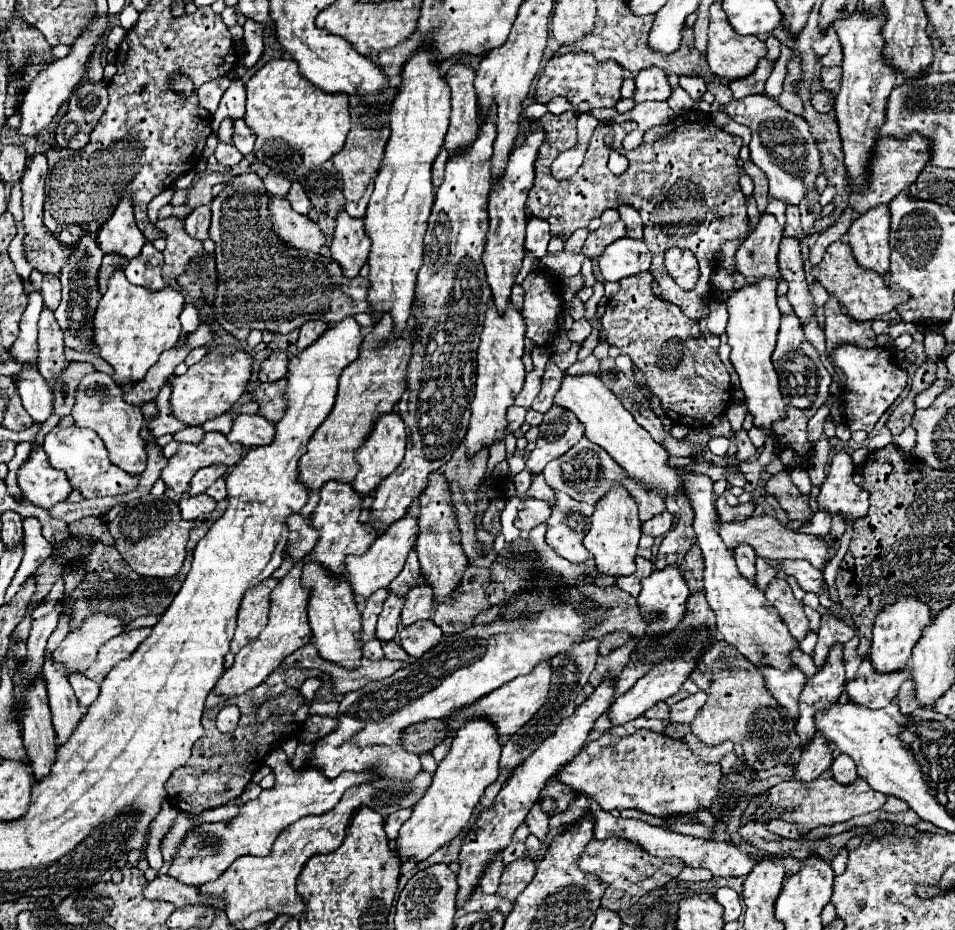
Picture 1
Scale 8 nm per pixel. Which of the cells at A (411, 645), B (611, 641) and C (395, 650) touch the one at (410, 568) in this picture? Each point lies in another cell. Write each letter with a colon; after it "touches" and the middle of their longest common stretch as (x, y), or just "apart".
A: apart
B: apart
C: apart

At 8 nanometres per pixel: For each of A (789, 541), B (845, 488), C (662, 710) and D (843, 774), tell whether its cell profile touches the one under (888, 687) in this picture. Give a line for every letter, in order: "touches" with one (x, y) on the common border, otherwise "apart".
A: apart
B: apart
C: apart
D: apart

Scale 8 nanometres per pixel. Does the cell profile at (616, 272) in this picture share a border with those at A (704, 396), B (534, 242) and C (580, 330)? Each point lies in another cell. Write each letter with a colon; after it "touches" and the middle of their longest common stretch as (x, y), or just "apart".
A: touches (633, 275)
B: apart
C: apart

